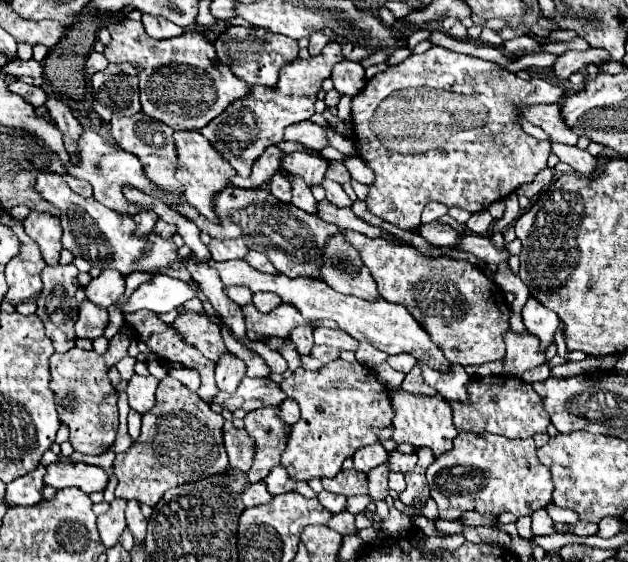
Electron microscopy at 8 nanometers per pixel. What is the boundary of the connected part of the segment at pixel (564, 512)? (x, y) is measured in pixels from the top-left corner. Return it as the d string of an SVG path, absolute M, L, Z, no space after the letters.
M548 505L548 513L554 519L554 523L568 523L568 525L572 525L572 523L578 521L578 515L574 511L570 511L570 509L560 509L560 507L550 507Z

